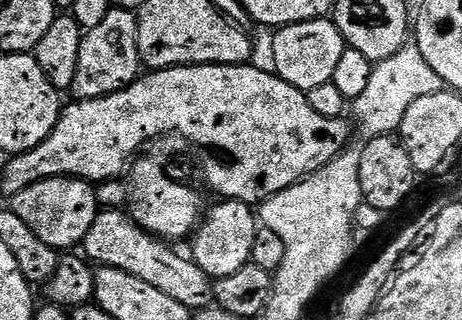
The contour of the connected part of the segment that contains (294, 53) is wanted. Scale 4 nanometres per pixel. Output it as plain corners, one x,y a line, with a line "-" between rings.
329,17
313,18
307,22
297,22
291,26
283,26
274,38
274,66
273,73
292,84
303,92
312,88
320,88
320,84
334,81
336,63
340,56
348,49
342,33

